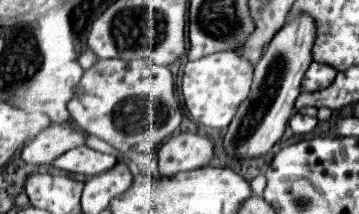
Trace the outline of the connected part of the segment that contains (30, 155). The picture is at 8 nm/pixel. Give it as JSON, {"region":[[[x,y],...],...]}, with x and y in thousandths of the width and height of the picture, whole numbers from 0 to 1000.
{"region":[[[142,579],[86,673],[75,673],[58,701],[58,748],[70,766],[136,776],[153,738],[226,673],[231,673],[231,626],[198,607],[181,579]]]}

